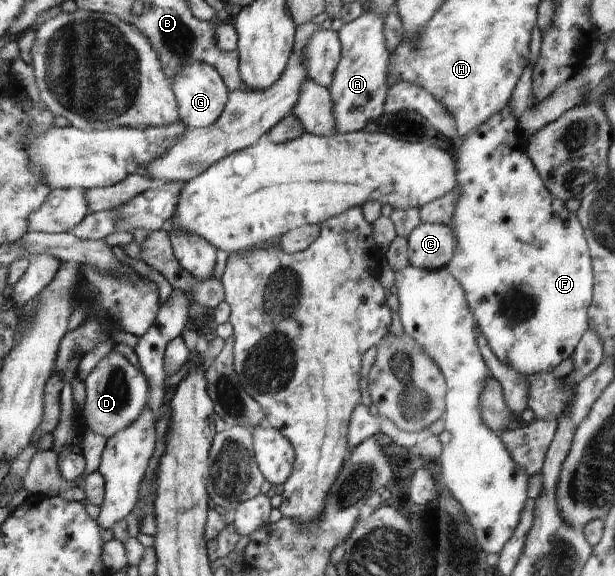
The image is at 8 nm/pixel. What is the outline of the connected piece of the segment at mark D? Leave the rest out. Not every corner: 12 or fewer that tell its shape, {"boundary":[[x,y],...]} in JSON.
{"boundary":[[116,350],[85,378],[81,421],[109,439],[143,414],[150,382]]}

